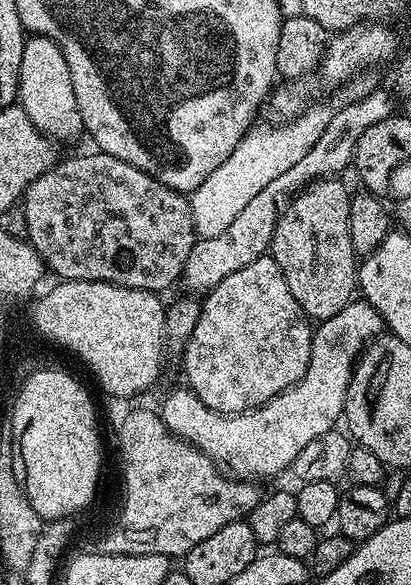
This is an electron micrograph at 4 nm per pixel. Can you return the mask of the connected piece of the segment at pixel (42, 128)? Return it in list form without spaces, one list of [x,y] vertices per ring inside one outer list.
[[[29,35],[25,39],[20,67],[18,104],[24,109],[30,122],[34,122],[37,130],[53,141],[72,140],[76,135],[84,132],[82,114],[74,98],[70,66],[66,66],[66,58],[62,50],[50,38]]]

